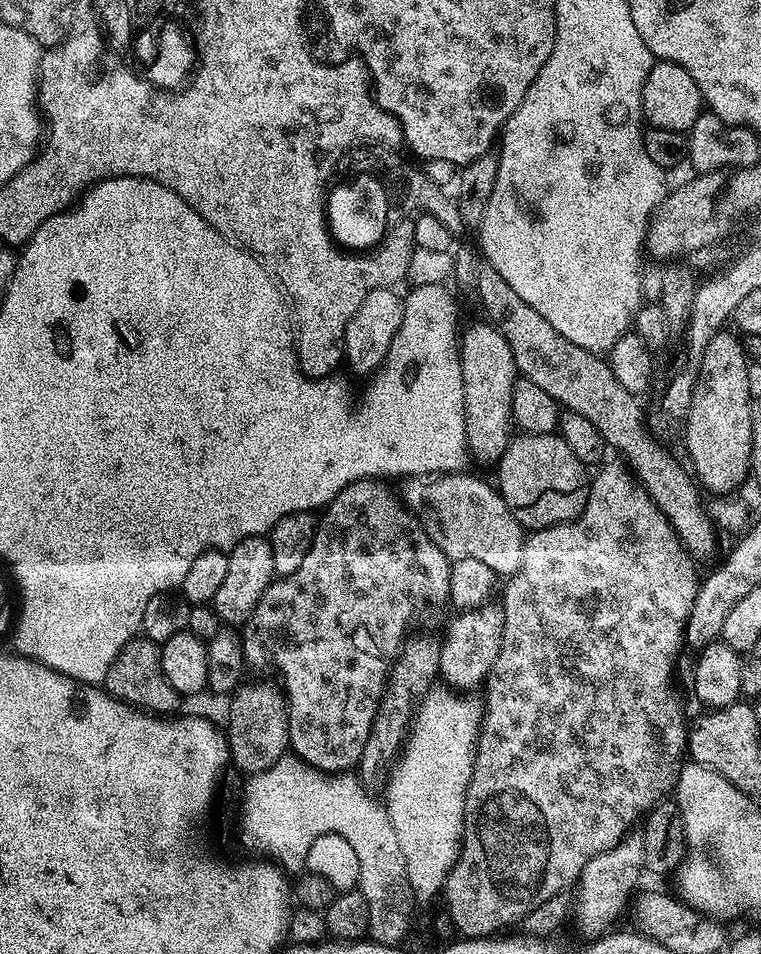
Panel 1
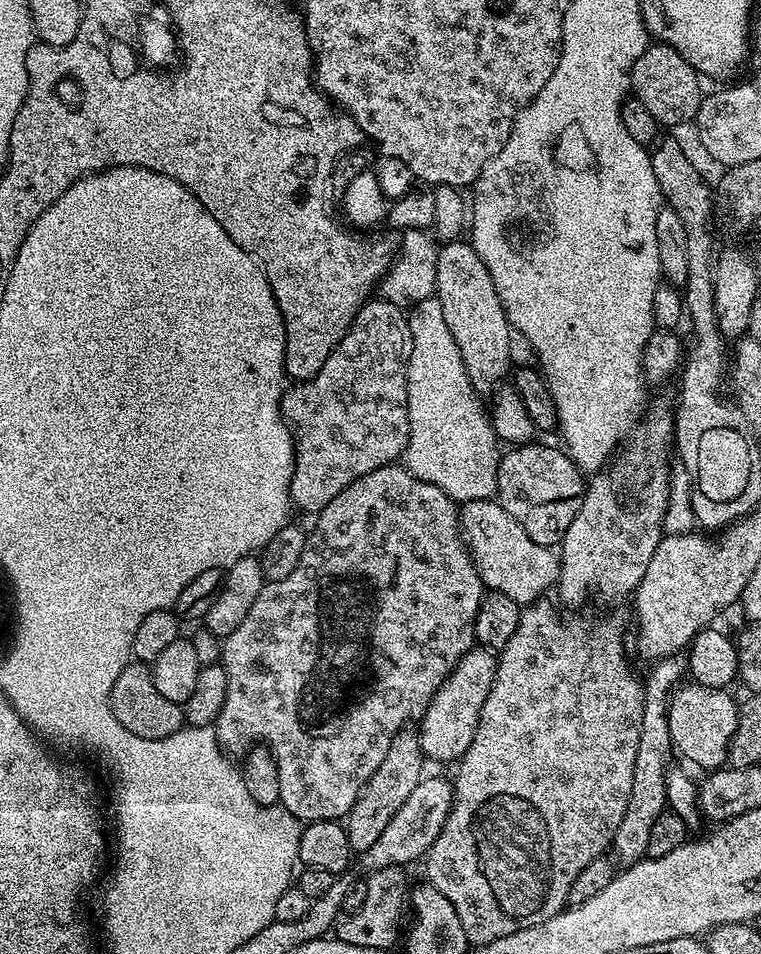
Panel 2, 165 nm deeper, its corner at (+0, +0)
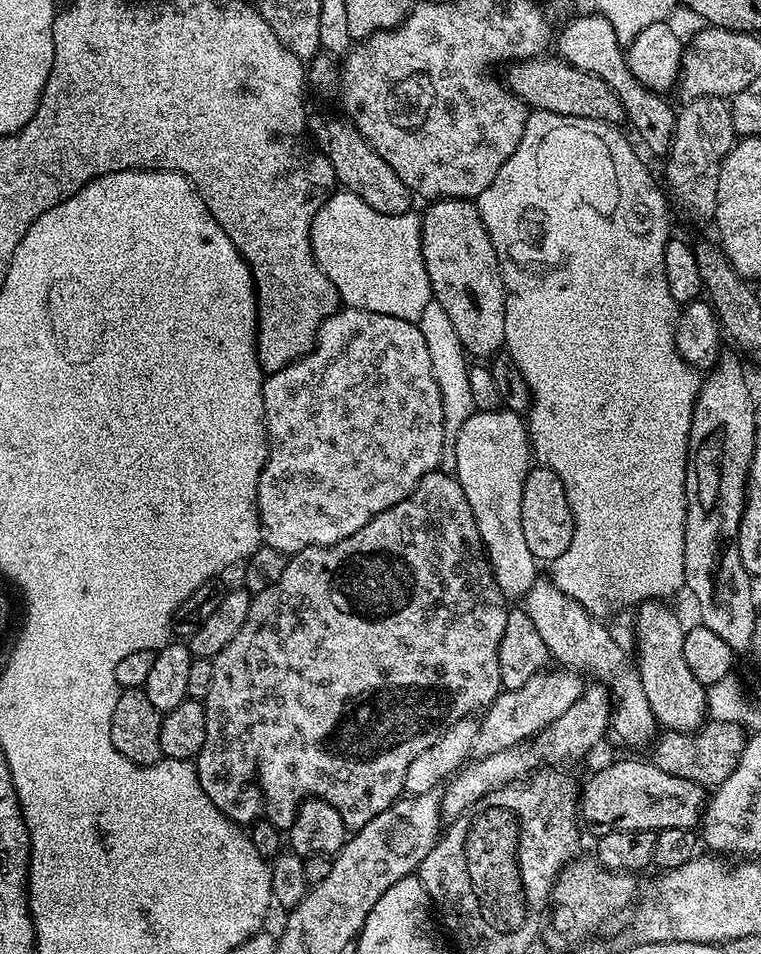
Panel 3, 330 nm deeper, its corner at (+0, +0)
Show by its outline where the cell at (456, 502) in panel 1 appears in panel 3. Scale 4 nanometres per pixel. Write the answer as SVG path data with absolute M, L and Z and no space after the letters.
M537 578L533 582L528 593L522 597L522 608L534 622L542 642L546 642L549 657L553 661L561 660L564 663L561 665L585 677L596 676L592 678L610 689L615 700L611 731L620 735L622 743L647 749L658 735L654 710L650 710L646 690L642 690L639 672L624 657L619 642L600 625L603 623L589 614L581 604L574 602L574 598L562 594L562 590L558 590L558 586L554 586L548 578Z

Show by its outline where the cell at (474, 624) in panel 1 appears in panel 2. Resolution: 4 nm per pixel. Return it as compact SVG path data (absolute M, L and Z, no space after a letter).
M476 646L465 656L461 656L458 663L452 667L452 672L428 703L428 709L424 711L418 724L421 750L429 761L432 759L456 762L466 754L474 738L478 718L482 714L486 694L490 694L490 686L494 682L496 661L497 657L489 649Z

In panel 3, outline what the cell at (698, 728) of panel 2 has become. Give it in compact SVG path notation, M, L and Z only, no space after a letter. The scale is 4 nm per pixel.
M645 600L635 609L637 660L634 667L642 678L642 690L646 690L657 725L673 732L695 732L706 720L706 688L694 678L690 666L686 666L682 654L686 628L666 605L658 600Z

